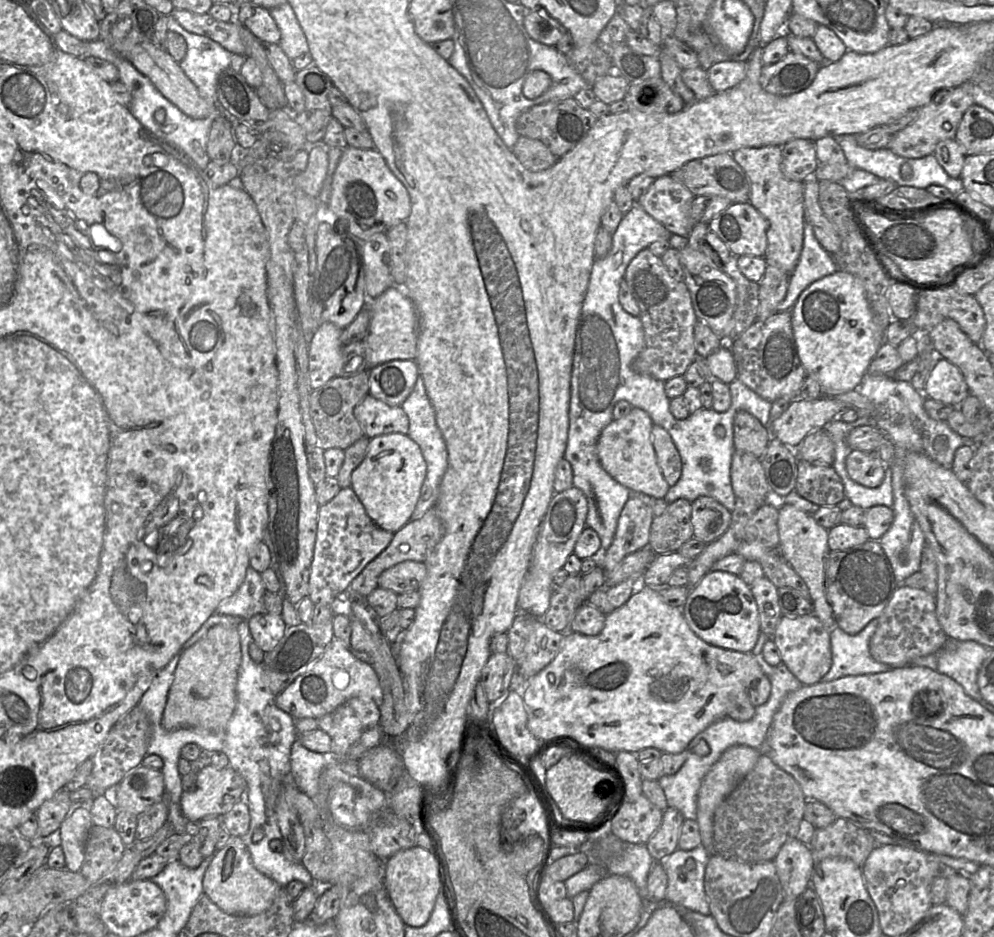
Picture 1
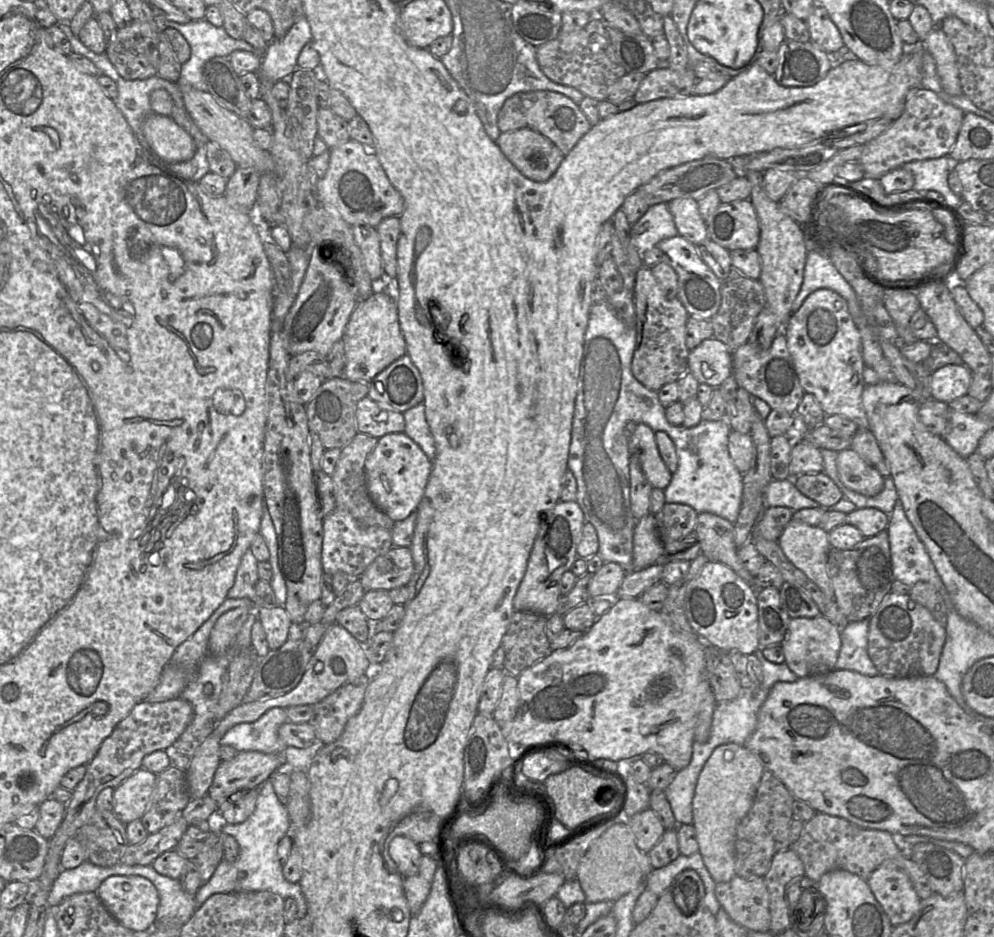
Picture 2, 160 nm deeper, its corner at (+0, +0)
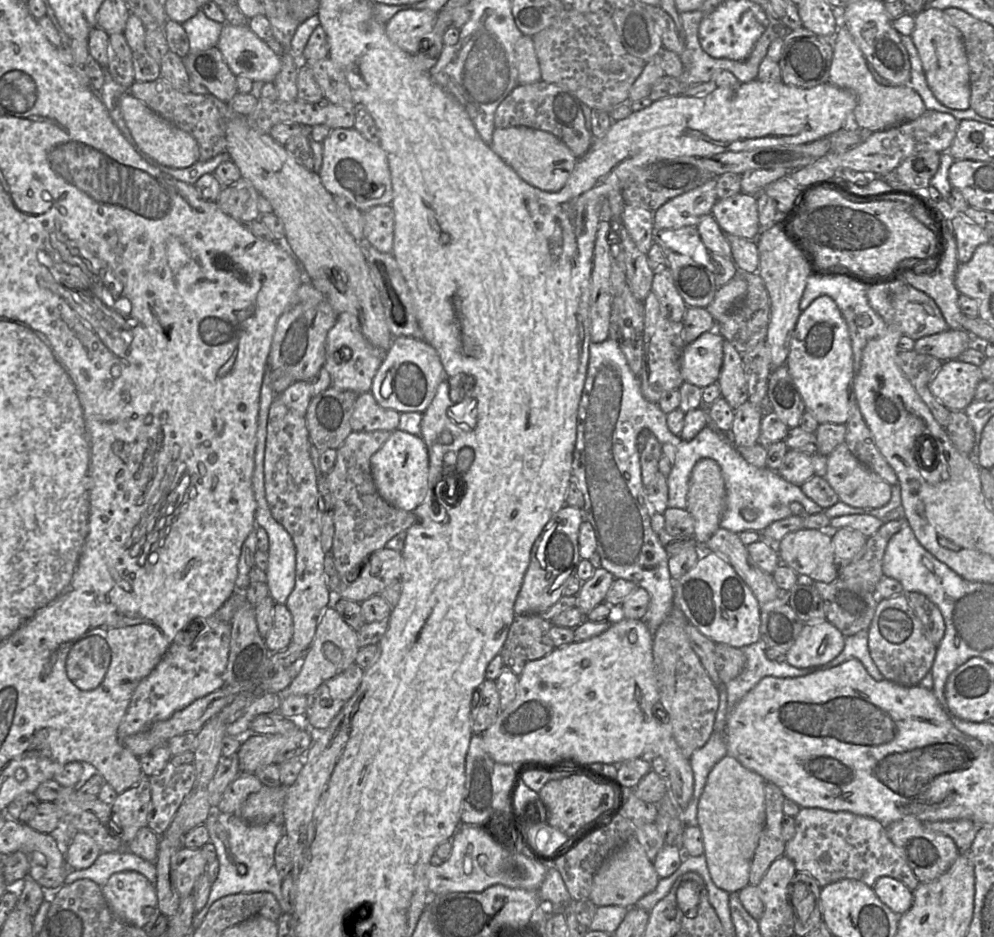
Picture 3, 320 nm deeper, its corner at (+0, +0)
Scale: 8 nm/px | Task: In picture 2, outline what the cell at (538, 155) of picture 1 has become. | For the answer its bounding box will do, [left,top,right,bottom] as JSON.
[495,128,565,182]

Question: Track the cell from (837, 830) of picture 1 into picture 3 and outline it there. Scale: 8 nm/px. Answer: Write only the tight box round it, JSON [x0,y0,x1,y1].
[785,807,920,891]

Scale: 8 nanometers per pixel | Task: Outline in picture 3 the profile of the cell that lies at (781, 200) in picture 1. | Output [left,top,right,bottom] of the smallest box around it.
[756,223,810,372]

